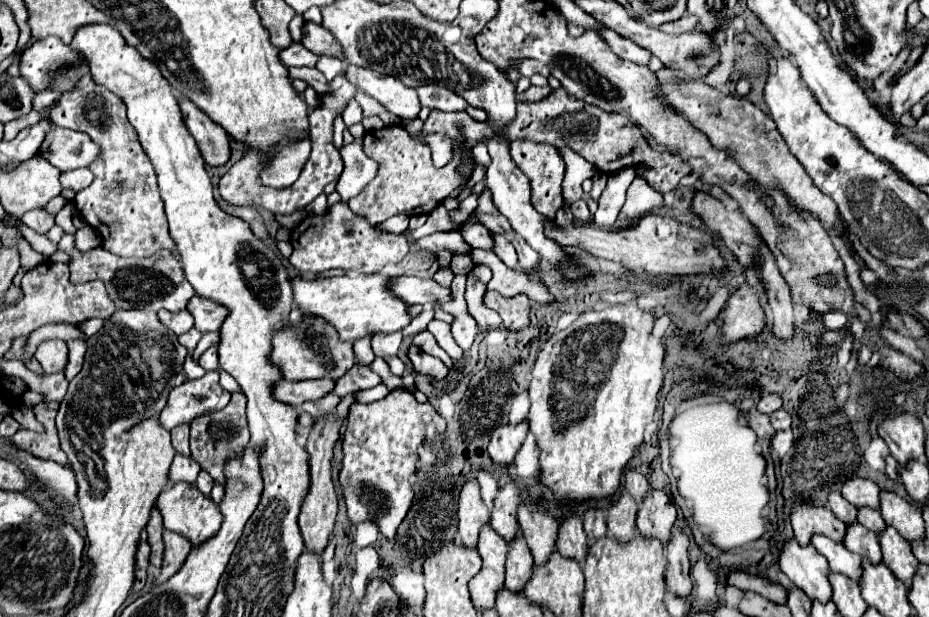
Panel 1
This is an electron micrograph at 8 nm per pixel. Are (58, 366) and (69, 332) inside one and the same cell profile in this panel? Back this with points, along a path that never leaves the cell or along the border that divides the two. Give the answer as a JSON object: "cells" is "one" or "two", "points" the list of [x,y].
{"cells":"two","points":[[34,357],[34,354],[36,353],[38,346],[42,342],[45,342],[46,340],[62,339],[65,340],[67,343]]}

